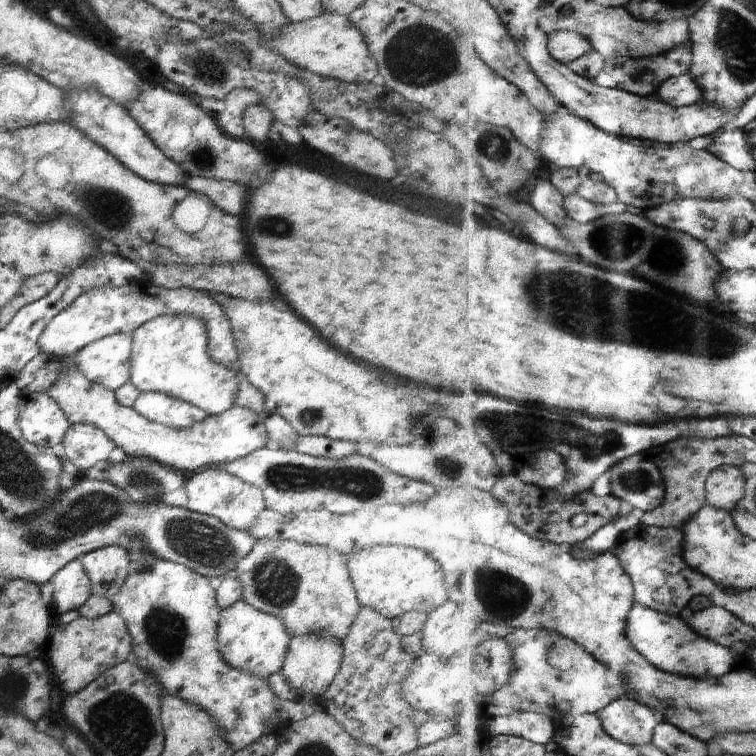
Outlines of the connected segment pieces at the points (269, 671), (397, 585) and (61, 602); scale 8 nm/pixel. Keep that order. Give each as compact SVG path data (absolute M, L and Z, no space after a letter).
M241 598L232 606L221 609L217 629L218 650L231 667L263 679L280 672L286 658L288 643L292 638L280 617L256 610Z
M376 545L368 550L353 551L346 557L359 603L386 618L393 619L410 611L428 614L449 600L442 567L422 550L402 548L402 545Z
M74 559L50 580L52 603L60 614L78 610L90 598L91 582L80 559Z

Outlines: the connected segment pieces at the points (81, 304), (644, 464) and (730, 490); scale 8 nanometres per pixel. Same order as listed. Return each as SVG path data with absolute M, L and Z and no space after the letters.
M145 281L127 282L121 287L102 287L86 291L75 298L53 319L47 320L46 328L38 339L42 353L57 355L59 358L70 357L87 344L116 333L133 334L144 323L162 315L190 315L203 322L207 334L207 353L219 365L237 374L238 390L233 400L234 407L250 409L260 414L265 411L265 398L261 390L249 383L241 371L239 352L231 329L231 322L226 318L222 307L209 293L196 289L152 289Z
M642 456L626 458L612 470L610 494L624 500L627 507L642 513L660 508L666 498L666 482L660 468Z
M722 466L710 475L707 488L707 502L729 510L731 513L739 508L741 500L747 493L745 472L736 466Z

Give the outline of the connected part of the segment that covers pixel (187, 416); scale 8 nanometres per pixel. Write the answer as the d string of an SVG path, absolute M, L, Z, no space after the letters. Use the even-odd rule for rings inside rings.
M154 391L141 393L132 407L152 422L173 429L190 428L209 415L189 402Z

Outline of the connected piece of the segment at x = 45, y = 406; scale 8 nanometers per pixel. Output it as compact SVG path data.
M28 390L21 393L18 426L28 442L52 448L63 442L70 425L64 411L48 393Z

